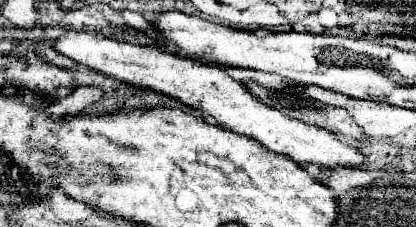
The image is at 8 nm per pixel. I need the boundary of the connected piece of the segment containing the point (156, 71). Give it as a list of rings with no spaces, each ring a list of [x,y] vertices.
[[[66,30],[64,36],[54,40],[54,50],[78,64],[84,64],[90,70],[102,72],[106,76],[114,76],[126,80],[140,88],[150,88],[154,92],[162,92],[180,100],[186,106],[200,110],[204,116],[216,118],[216,122],[232,132],[244,134],[248,138],[258,140],[272,152],[280,152],[290,156],[298,164],[316,164],[328,170],[334,168],[360,168],[366,164],[366,156],[336,138],[334,132],[304,124],[300,120],[292,120],[258,102],[248,88],[228,76],[226,70],[218,66],[204,66],[202,62],[192,62],[188,58],[180,58],[176,54],[168,54],[164,50],[154,50],[148,46],[138,46],[130,42],[120,42],[106,38],[102,34],[92,34],[84,30]]]

